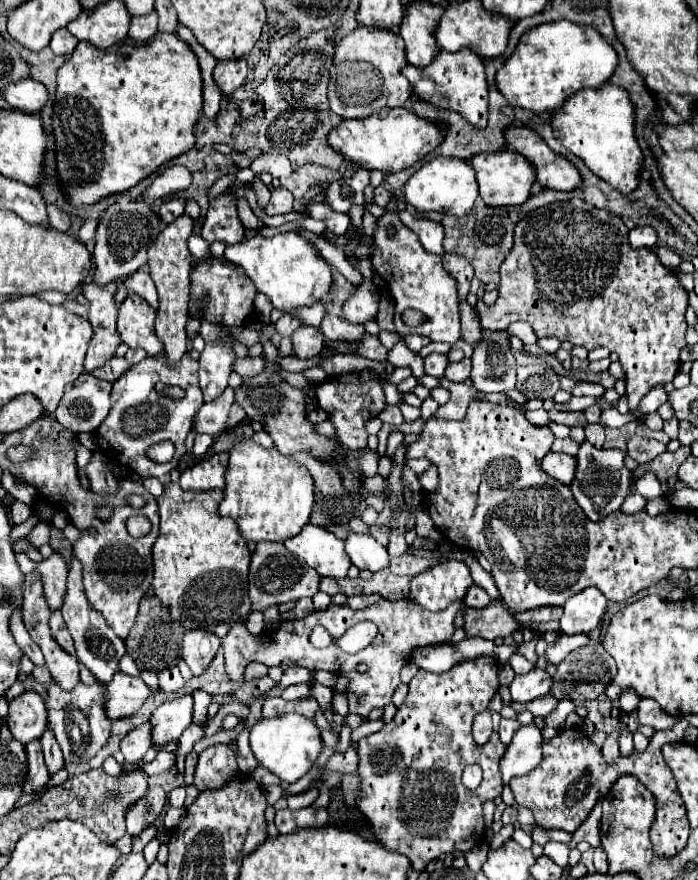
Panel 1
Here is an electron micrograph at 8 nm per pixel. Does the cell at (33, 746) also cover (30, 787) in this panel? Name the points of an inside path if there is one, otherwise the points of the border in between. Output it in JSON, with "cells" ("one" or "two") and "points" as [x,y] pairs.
{"cells":"one","points":[[30,780]]}

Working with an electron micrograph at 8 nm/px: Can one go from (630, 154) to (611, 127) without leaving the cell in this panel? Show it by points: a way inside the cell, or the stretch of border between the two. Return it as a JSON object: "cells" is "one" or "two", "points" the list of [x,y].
{"cells":"one","points":[[612,146]]}

